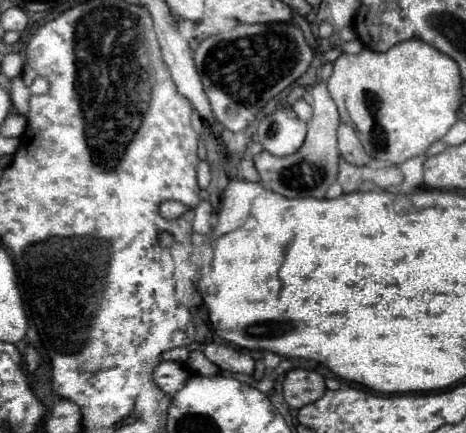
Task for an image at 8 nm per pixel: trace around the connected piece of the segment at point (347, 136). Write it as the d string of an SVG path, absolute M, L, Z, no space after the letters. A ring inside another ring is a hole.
M340 122L338 126L338 148L340 148L340 154L346 162L350 164L356 164L356 166L362 166L370 160L370 156L366 156L354 128L350 128L348 124Z

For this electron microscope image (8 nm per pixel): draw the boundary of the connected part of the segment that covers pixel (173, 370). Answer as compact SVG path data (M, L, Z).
M162 362L154 370L156 384L168 394L176 394L186 384L188 378L190 378L190 370L180 362Z

